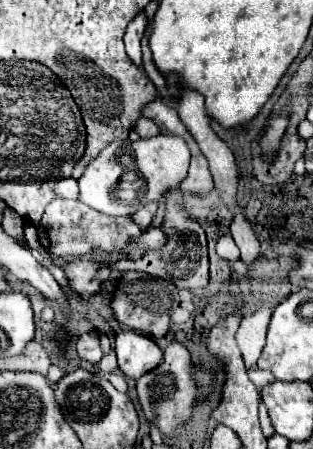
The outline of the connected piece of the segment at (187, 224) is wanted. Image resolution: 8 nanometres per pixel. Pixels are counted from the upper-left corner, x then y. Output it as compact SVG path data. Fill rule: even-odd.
M170 191L166 195L166 219L164 219L164 229L170 235L168 243L160 251L148 251L140 261L130 261L122 259L116 263L116 269L120 271L142 271L166 281L172 281L178 289L196 289L196 287L206 287L210 281L208 275L208 247L206 247L206 233L204 229L188 217L188 213L180 207L182 193L180 191Z

